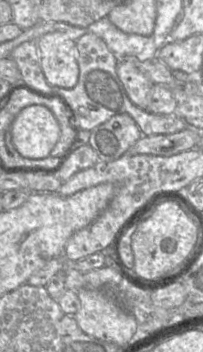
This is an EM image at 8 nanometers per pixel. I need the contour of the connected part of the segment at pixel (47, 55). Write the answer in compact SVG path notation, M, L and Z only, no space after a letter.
M61 31L41 36L37 41L42 72L48 84L70 89L78 81L76 41Z

